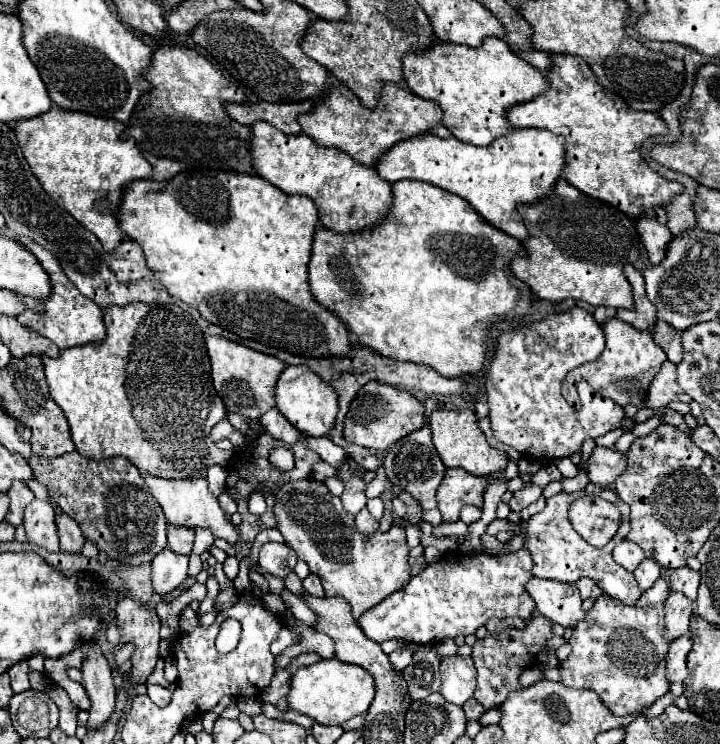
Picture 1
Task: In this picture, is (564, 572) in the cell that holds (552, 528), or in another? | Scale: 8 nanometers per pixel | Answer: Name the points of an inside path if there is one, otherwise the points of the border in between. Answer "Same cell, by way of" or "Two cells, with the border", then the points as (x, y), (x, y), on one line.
Same cell, by way of (563, 572)

